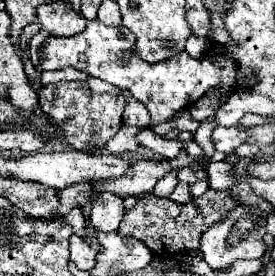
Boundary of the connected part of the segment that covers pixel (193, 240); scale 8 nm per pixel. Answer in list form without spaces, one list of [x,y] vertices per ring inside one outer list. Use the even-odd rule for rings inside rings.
[[[208,189],[204,195],[194,197],[186,205],[174,203],[174,201],[170,203],[168,199],[146,193],[146,195],[140,195],[136,205],[124,213],[118,233],[140,239],[152,251],[152,255],[160,257],[160,259],[176,257],[176,255],[184,253],[184,249],[198,251],[200,235],[210,227],[210,223],[220,221],[228,213],[228,205],[224,205],[228,201],[236,203],[236,199],[230,191],[214,191],[214,189]]]

